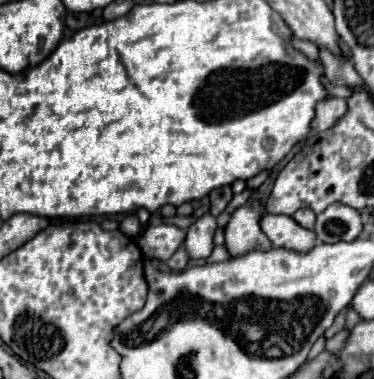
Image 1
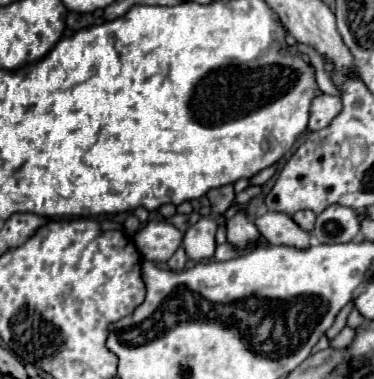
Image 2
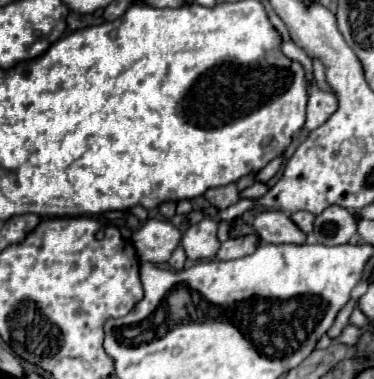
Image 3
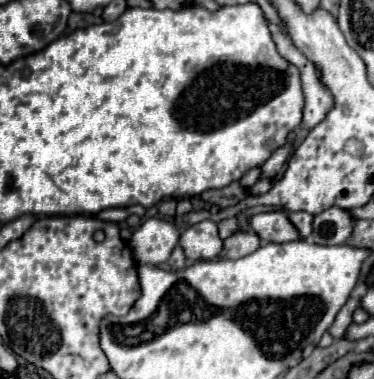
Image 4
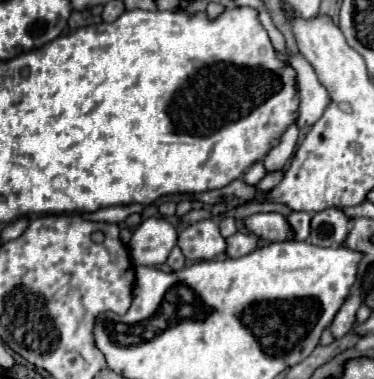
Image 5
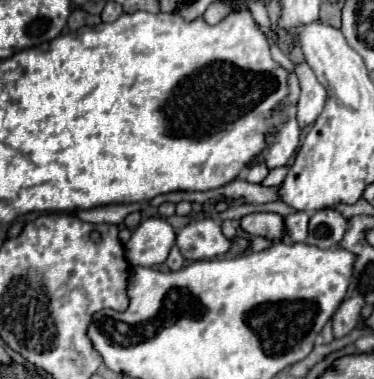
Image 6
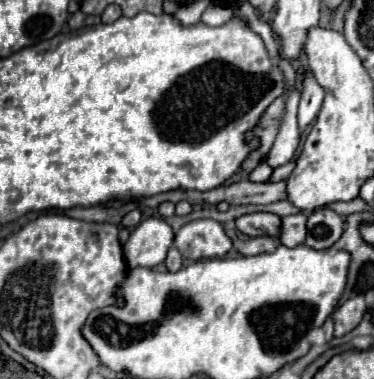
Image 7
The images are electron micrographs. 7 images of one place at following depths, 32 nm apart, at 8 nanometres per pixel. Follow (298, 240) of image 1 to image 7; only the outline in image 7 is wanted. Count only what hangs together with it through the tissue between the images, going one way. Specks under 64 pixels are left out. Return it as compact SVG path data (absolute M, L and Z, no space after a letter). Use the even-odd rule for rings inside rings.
M266 212L246 214L236 220L236 230L240 230L250 238L276 236L278 228L280 228L280 218L276 214L266 214Z

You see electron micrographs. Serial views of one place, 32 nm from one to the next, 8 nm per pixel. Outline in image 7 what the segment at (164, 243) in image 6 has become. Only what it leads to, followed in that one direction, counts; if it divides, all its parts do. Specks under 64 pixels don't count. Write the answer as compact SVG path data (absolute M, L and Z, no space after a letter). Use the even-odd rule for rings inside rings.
M148 218L140 222L124 244L124 260L128 268L152 268L164 262L172 246L174 232L162 218Z

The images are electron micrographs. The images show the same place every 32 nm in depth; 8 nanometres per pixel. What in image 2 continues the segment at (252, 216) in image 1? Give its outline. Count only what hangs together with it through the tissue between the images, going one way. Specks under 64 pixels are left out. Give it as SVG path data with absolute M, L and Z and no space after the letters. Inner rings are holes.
M238 212L230 222L228 222L228 242L236 246L244 246L248 240L256 240L258 244L266 244L256 226L248 220L246 212Z

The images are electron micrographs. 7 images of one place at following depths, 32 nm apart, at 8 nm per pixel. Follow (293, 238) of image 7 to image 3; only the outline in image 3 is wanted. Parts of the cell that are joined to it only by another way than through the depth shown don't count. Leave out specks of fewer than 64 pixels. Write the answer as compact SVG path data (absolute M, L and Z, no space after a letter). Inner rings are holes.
M294 212L294 214L290 214L290 220L292 220L304 234L310 234L310 232L312 232L314 214L310 214L310 212Z

